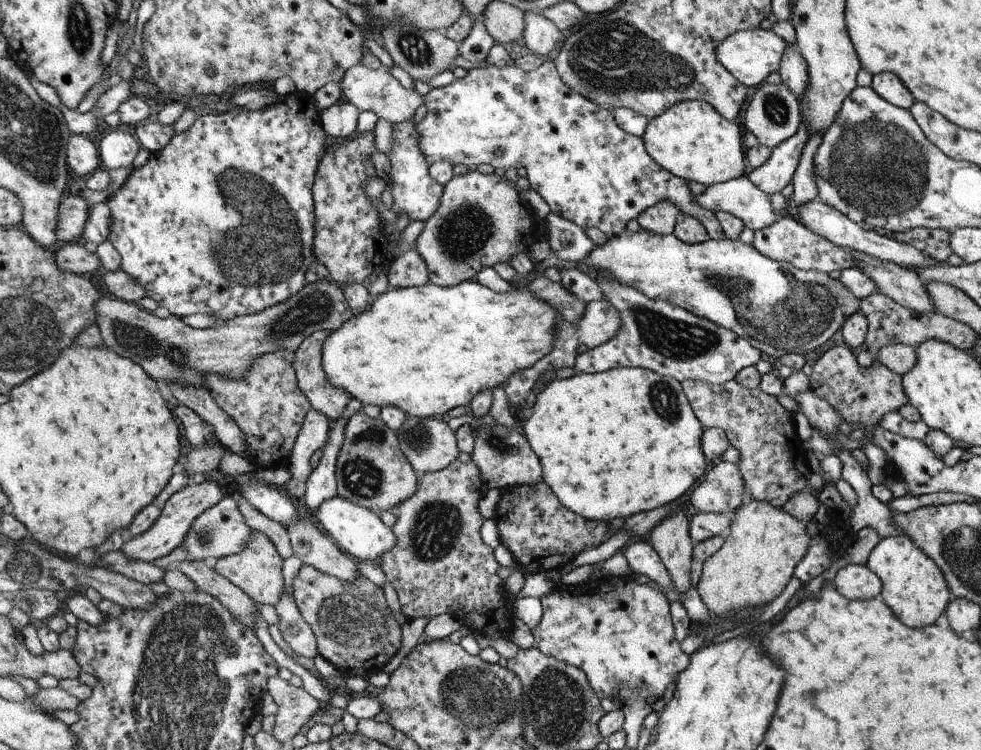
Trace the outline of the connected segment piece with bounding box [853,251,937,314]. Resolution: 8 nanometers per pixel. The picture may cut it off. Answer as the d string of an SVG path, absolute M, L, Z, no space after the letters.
M855 251L855 266L872 282L877 292L890 297L900 306L915 313L936 313L937 311L924 288L919 274L912 269L905 269L897 264L871 257L866 253Z

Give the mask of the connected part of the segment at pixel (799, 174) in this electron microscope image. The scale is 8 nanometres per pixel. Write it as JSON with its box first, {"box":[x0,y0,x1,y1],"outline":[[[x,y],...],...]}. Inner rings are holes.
{"box":[785,132,823,208],"outline":[[[815,132],[806,142],[800,164],[793,176],[794,192],[791,198],[785,200],[785,207],[799,208],[803,204],[818,198],[818,189],[814,178],[813,158],[823,139],[823,132]]]}

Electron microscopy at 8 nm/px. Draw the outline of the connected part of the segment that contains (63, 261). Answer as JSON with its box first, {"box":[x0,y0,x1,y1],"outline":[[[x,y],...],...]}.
{"box":[55,242,101,275],"outline":[[[68,242],[55,252],[60,269],[77,275],[94,272],[101,265],[99,258],[84,248],[82,242]]]}

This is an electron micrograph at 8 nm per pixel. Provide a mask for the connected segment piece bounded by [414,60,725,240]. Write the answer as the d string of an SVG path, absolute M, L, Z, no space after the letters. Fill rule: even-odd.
M544 60L538 69L529 72L525 72L522 68L514 64L506 65L502 68L488 65L486 67L480 67L479 69L470 69L464 78L456 79L456 82L445 87L432 89L424 96L424 104L426 104L429 109L428 113L421 122L414 121L414 124L421 139L419 144L420 152L423 152L424 158L429 165L434 164L436 161L448 161L453 167L462 164L462 166L467 166L470 170L476 169L480 164L490 164L490 166L502 168L502 170L508 170L508 168L514 168L514 170L516 170L516 168L524 168L531 187L542 196L554 214L559 214L570 222L575 222L583 229L586 227L599 228L607 237L613 237L619 235L622 231L626 231L626 224L628 224L632 218L637 218L639 213L653 204L668 199L675 204L676 208L681 210L683 216L692 215L694 218L697 218L704 225L710 239L720 240L725 238L722 225L716 218L715 213L701 207L693 200L695 196L690 193L690 188L688 188L686 181L666 171L665 168L662 168L648 152L646 152L642 137L624 132L624 130L619 127L619 124L616 124L611 109L599 107L596 103L584 98L584 96L578 94L578 92L573 91L560 78L556 65L552 61ZM497 148L502 148L504 152L502 157L496 158L496 156L494 156L494 150Z

